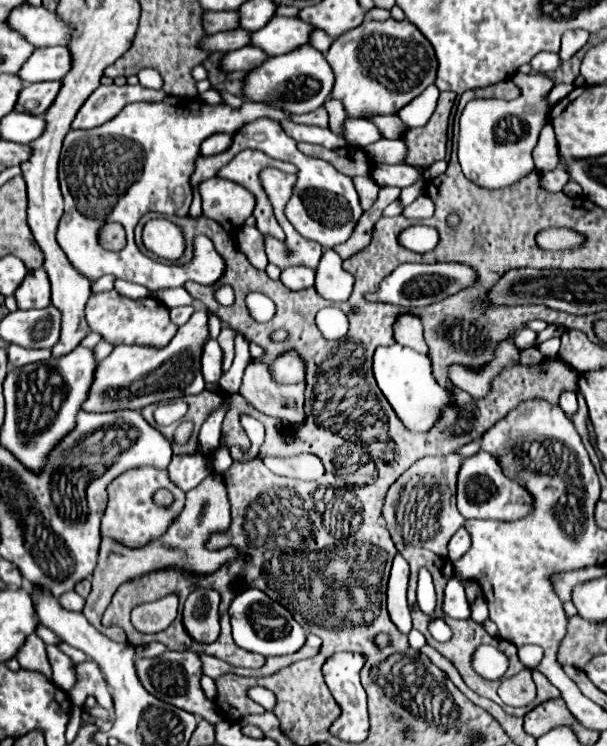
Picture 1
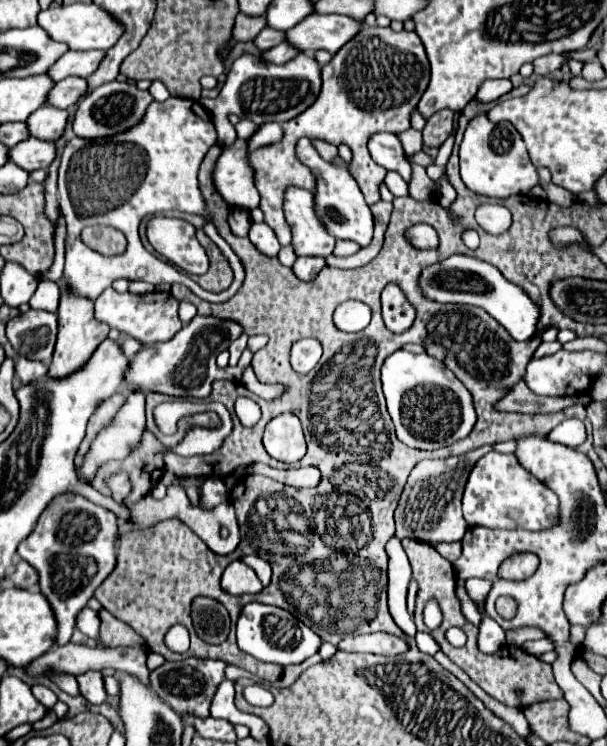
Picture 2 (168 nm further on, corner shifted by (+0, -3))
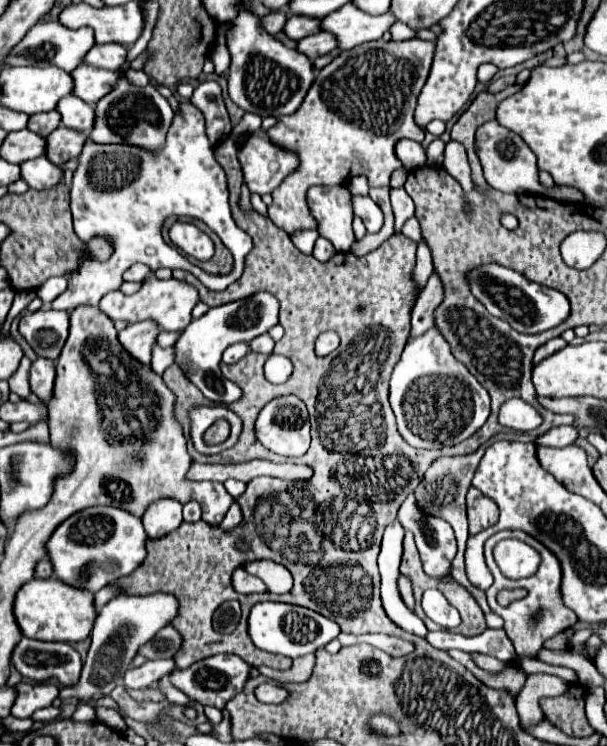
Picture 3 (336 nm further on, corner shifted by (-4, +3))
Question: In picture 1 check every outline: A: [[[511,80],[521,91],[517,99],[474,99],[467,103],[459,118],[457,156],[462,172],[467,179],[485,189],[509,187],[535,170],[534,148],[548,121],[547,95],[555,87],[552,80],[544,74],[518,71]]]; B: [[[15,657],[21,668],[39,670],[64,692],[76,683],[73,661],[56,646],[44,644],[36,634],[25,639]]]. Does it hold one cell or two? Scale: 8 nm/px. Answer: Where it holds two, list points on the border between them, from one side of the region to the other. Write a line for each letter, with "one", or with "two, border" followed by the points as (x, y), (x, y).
A: one
B: two, border (45, 644), (44, 649), (51, 668), (51, 677)

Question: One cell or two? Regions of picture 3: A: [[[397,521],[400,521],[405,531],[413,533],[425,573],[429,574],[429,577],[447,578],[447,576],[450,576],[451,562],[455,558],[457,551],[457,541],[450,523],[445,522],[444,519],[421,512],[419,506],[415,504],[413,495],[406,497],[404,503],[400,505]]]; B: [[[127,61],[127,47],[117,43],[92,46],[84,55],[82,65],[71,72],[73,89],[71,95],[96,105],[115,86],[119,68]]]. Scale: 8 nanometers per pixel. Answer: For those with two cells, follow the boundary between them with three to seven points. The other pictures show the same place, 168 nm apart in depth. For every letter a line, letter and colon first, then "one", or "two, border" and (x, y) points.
A: one
B: two, border (83, 63), (100, 67), (117, 72)

